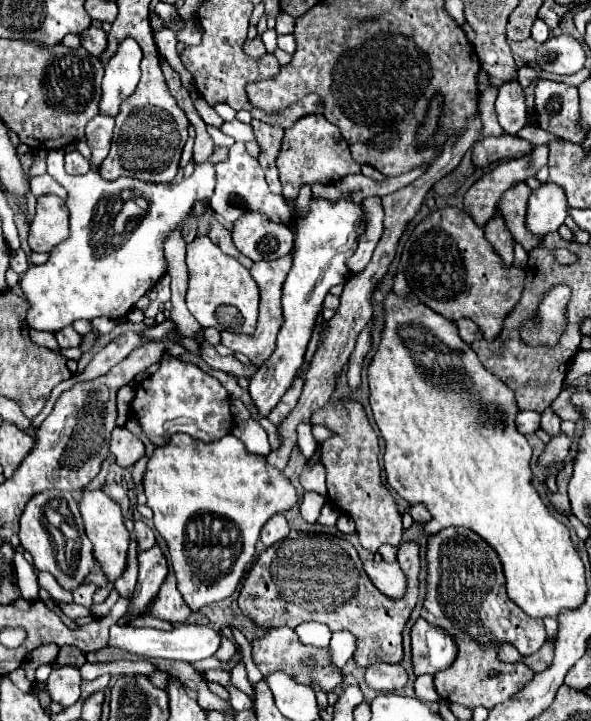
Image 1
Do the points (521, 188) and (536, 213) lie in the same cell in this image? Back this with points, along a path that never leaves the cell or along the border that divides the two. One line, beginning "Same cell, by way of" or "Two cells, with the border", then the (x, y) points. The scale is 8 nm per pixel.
Two cells, with the border (533, 189), (527, 203), (525, 227), (537, 240)

